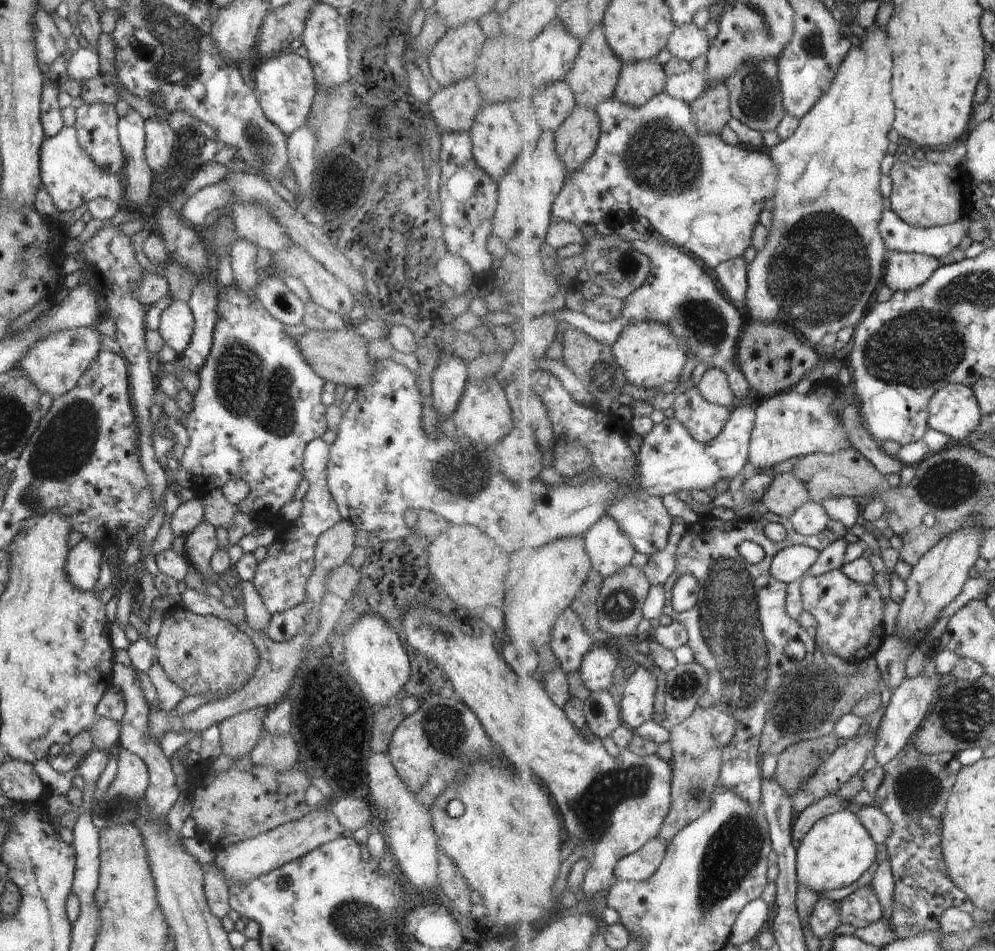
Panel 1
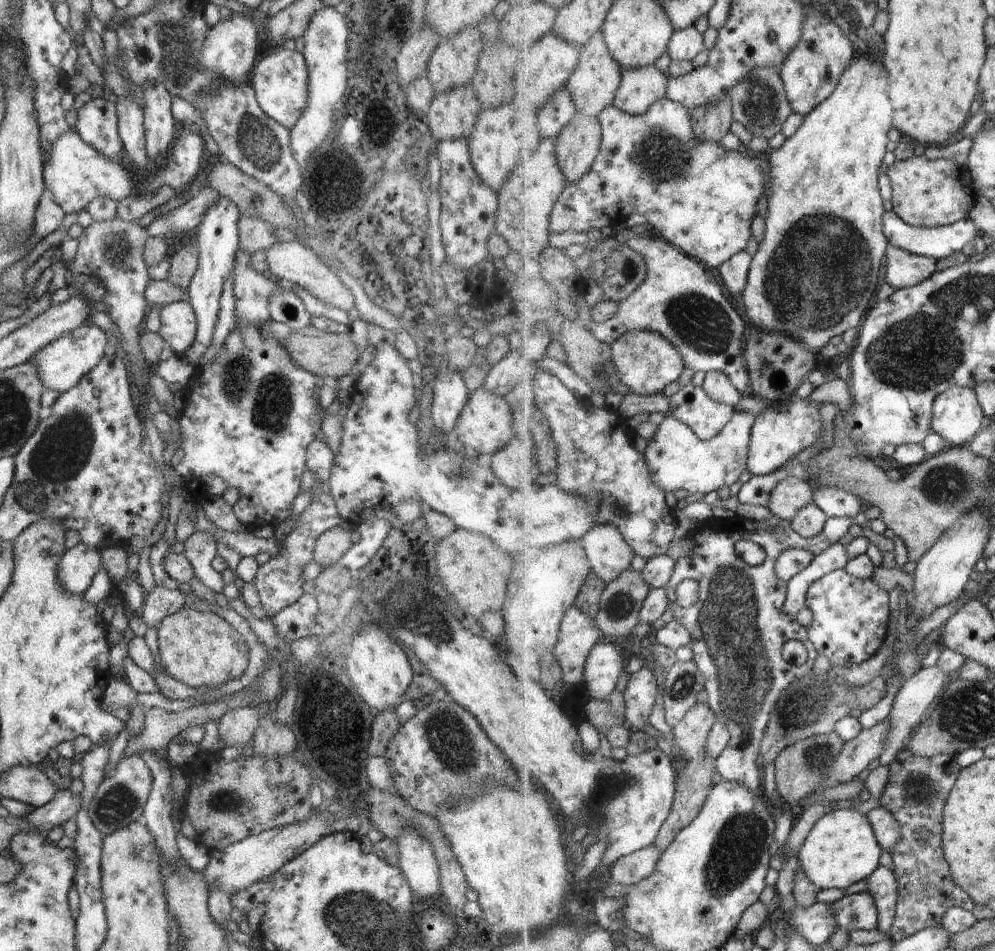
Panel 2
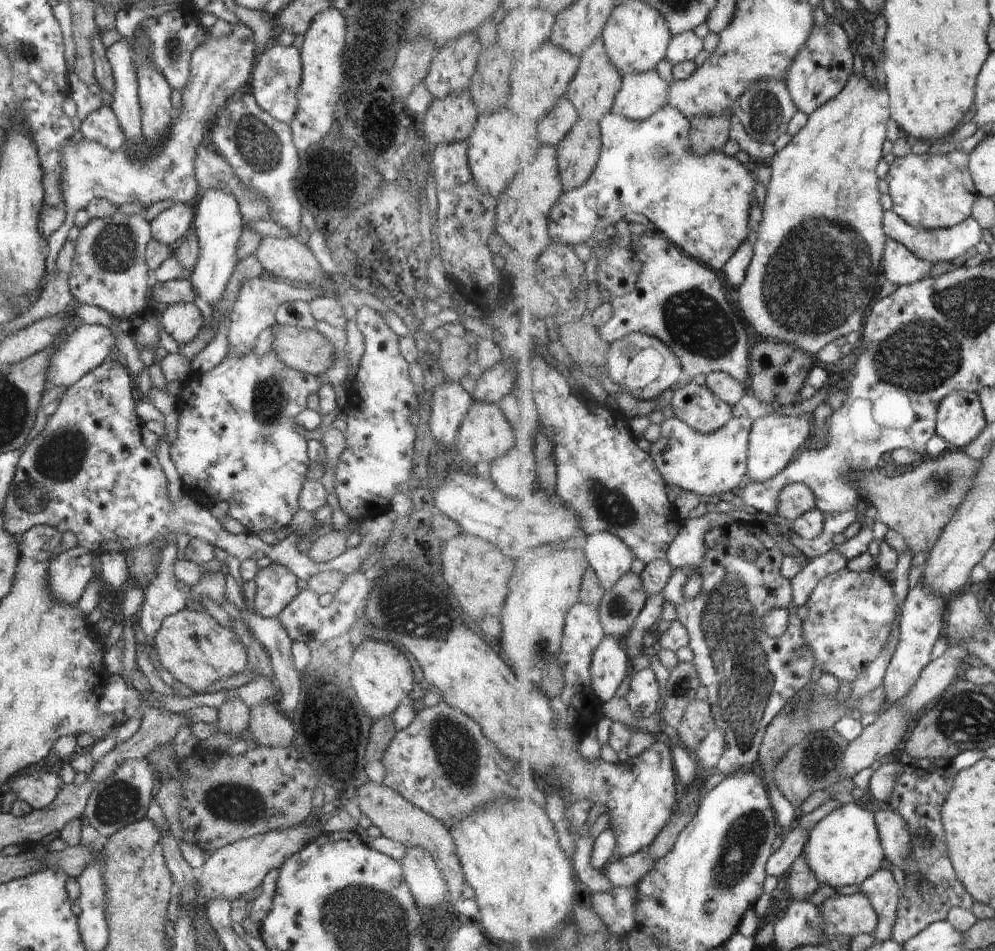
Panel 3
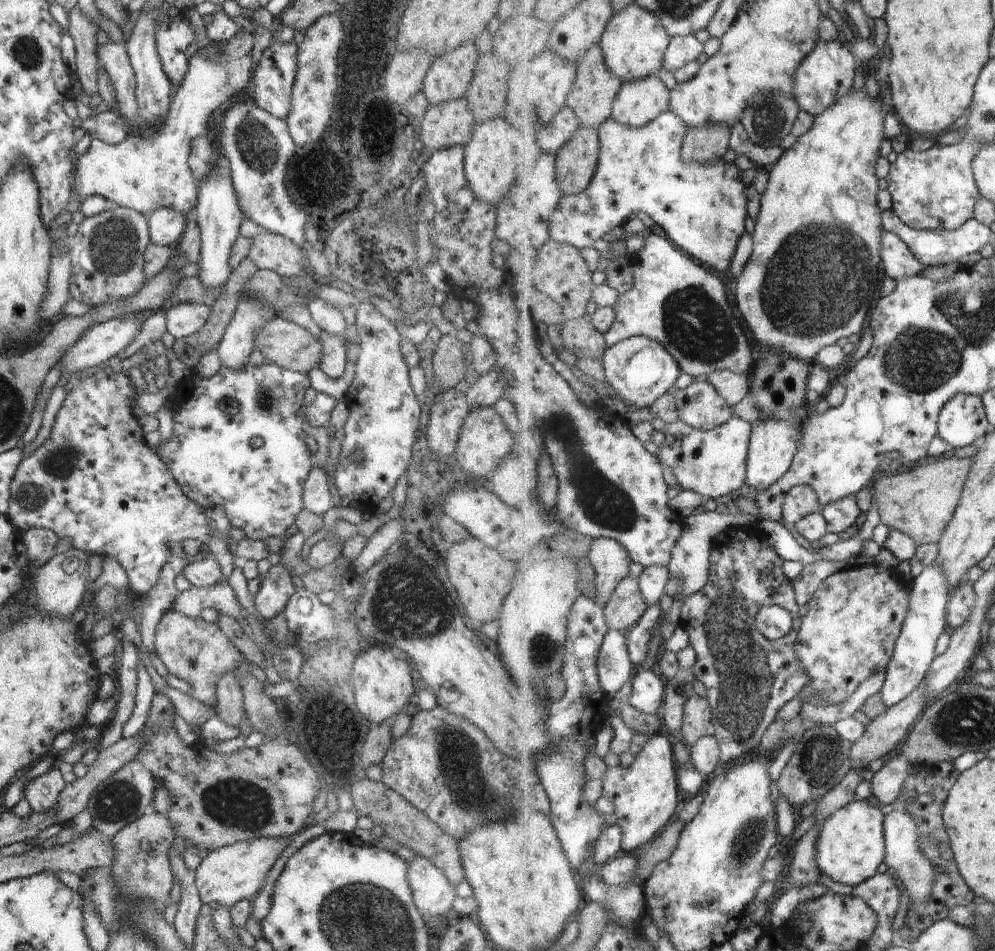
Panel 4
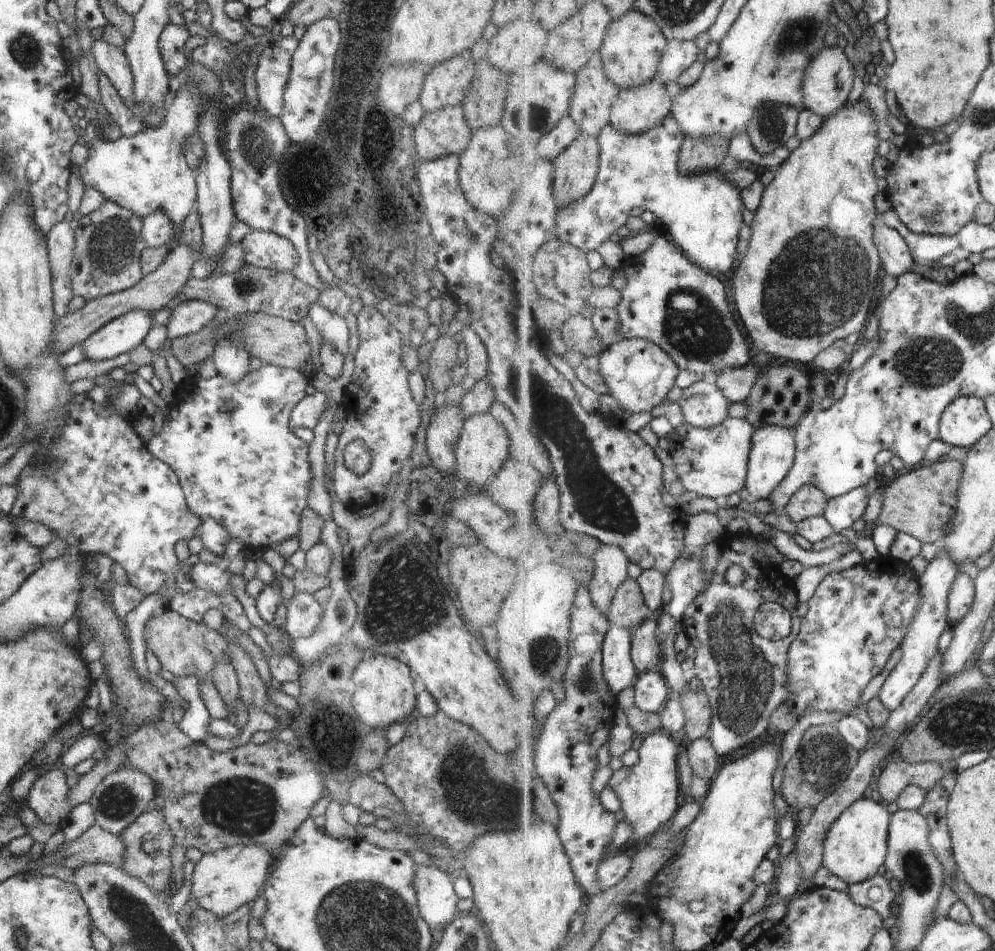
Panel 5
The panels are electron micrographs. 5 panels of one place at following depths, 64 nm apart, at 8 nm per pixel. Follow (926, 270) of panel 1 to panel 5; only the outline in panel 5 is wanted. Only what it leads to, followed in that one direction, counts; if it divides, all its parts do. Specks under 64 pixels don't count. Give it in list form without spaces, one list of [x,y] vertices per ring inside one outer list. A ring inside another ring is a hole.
[[[882,217],[878,218],[876,240],[889,274],[899,279],[903,274],[912,273],[912,266],[917,261],[909,241],[901,232],[886,224]]]

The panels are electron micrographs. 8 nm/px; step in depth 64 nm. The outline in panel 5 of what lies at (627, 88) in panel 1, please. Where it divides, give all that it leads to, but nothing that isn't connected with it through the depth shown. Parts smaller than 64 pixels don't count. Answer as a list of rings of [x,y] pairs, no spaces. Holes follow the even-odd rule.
[[[657,79],[621,90],[620,98],[614,104],[611,124],[622,128],[626,134],[646,134],[672,115],[673,102],[668,85]]]

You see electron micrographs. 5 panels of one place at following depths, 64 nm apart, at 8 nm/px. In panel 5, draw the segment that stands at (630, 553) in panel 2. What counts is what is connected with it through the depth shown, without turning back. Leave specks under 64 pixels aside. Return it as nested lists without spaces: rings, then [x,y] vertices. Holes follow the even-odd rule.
[[[602,543],[593,557],[596,561],[597,570],[589,589],[598,608],[608,615],[618,590],[631,578],[629,566],[632,562],[628,554],[614,544]]]

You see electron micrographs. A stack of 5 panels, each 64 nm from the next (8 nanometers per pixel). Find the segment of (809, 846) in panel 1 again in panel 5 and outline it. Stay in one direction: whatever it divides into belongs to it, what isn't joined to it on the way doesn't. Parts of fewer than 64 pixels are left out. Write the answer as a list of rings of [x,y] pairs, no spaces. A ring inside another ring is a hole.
[[[877,797],[861,798],[832,824],[826,838],[824,866],[850,885],[873,879],[887,864],[893,818],[886,802]]]

